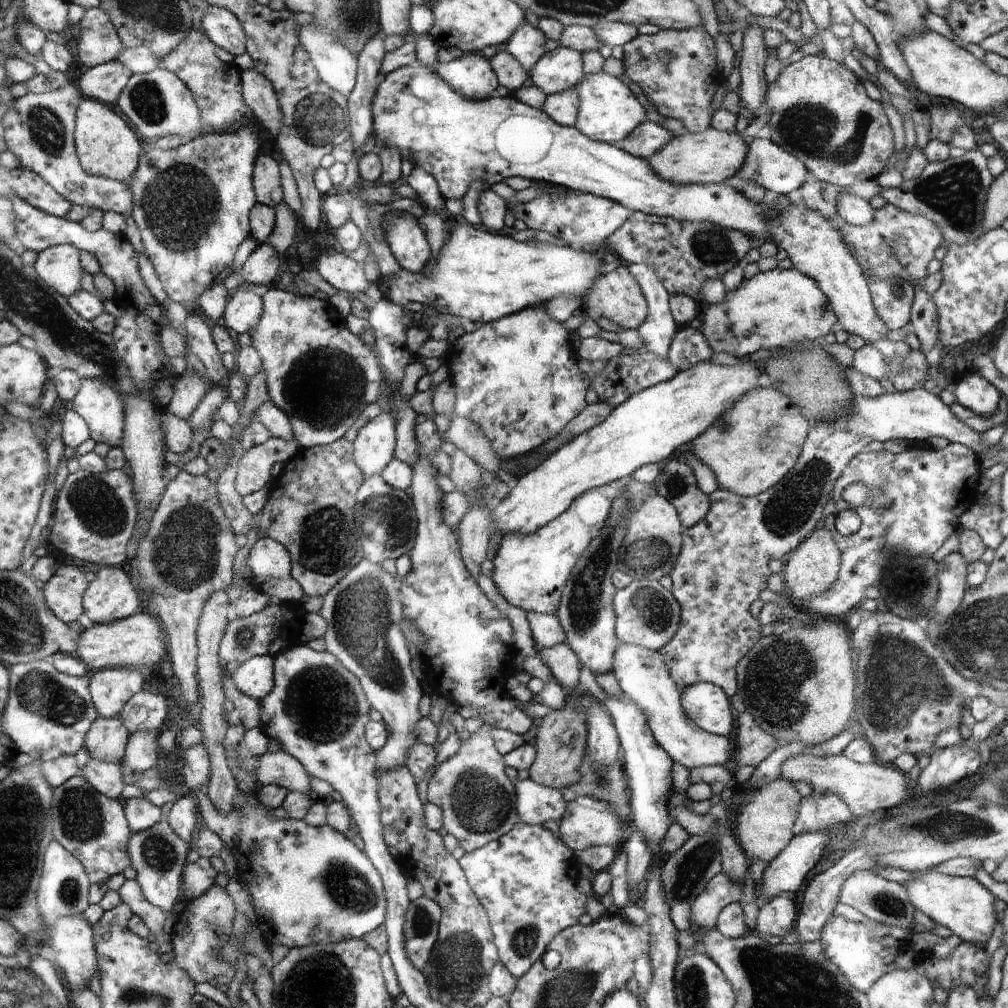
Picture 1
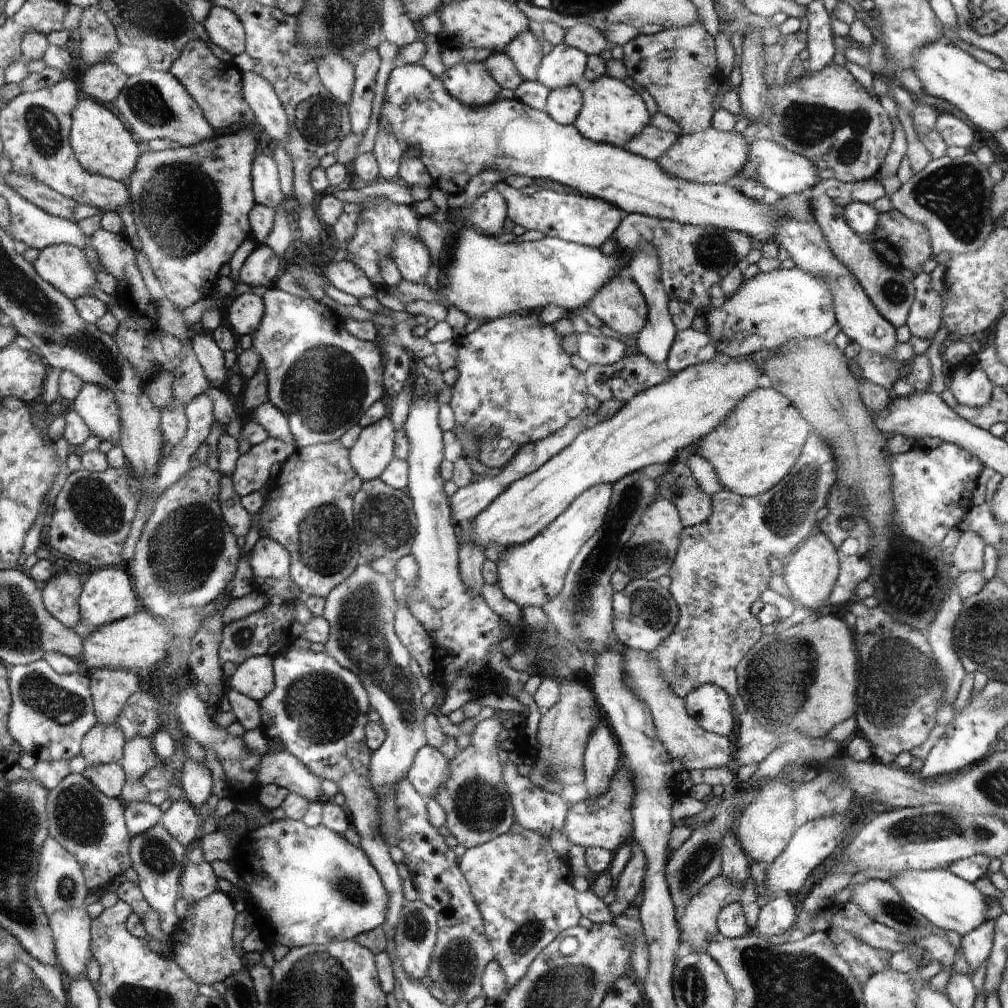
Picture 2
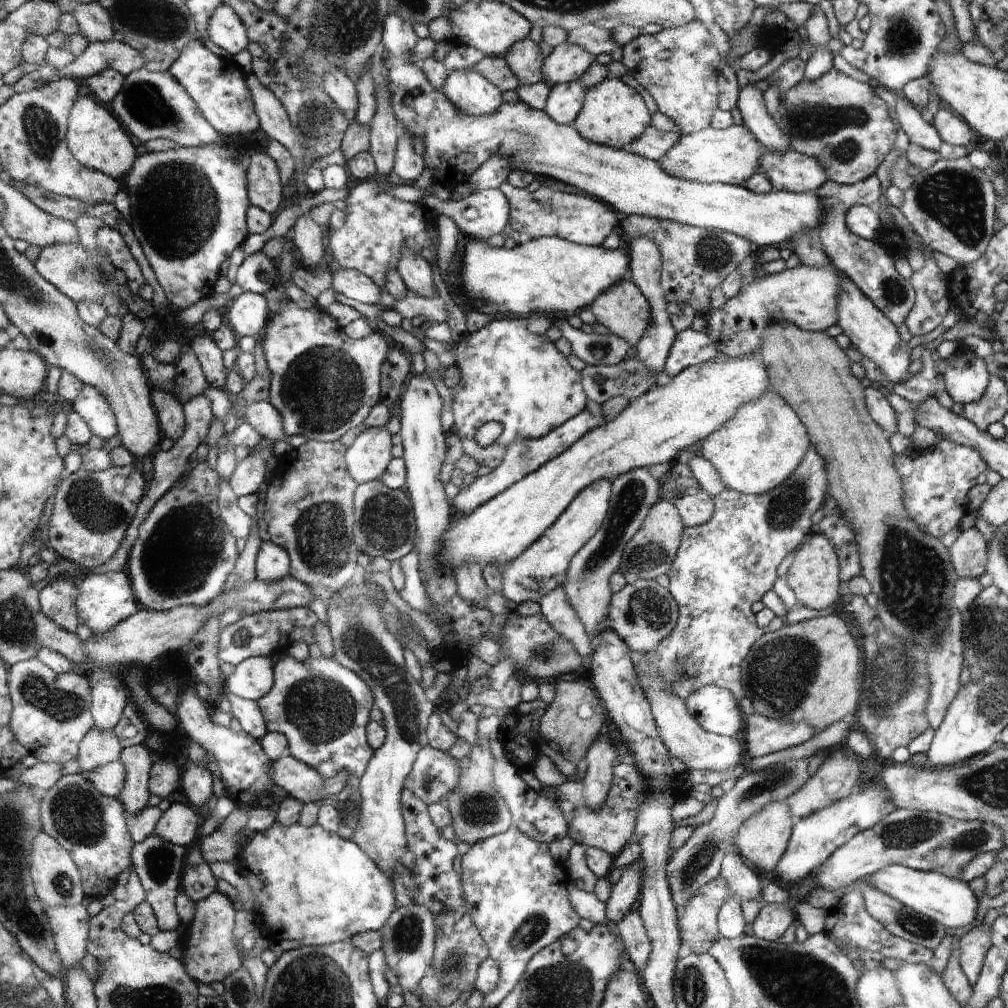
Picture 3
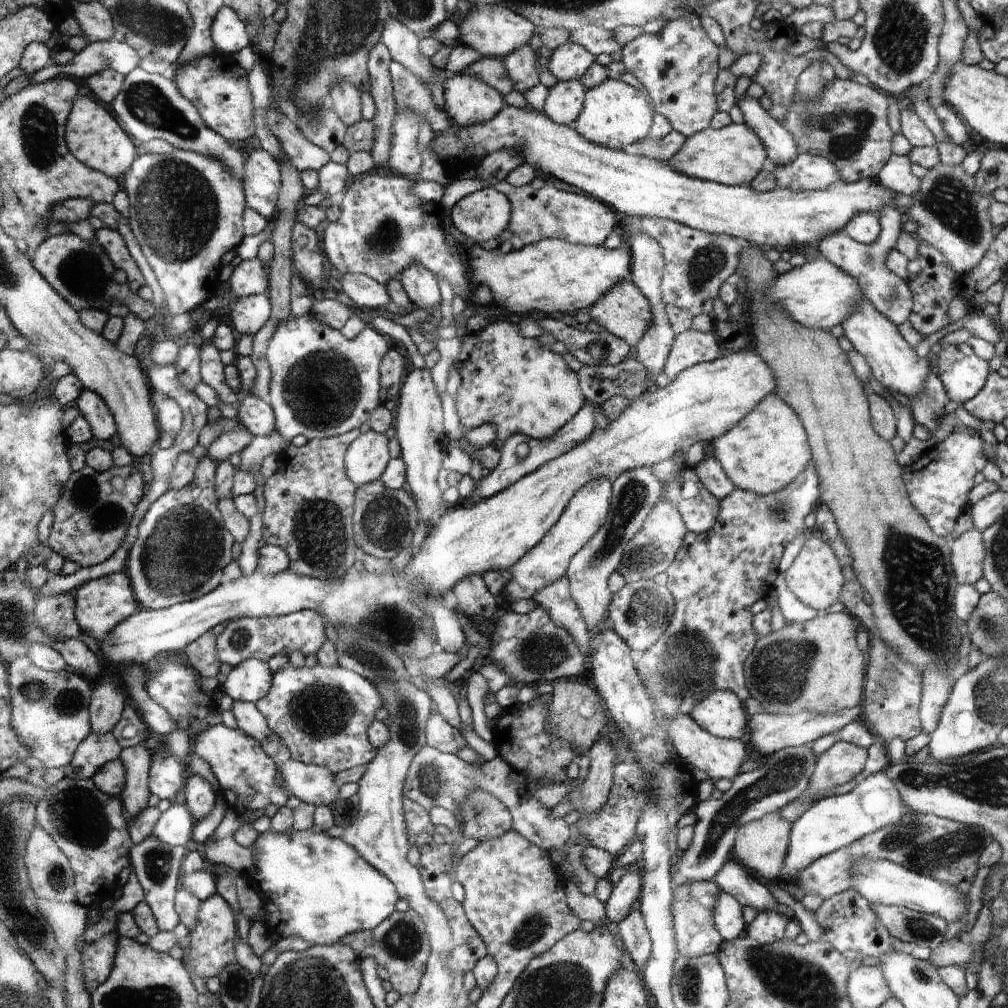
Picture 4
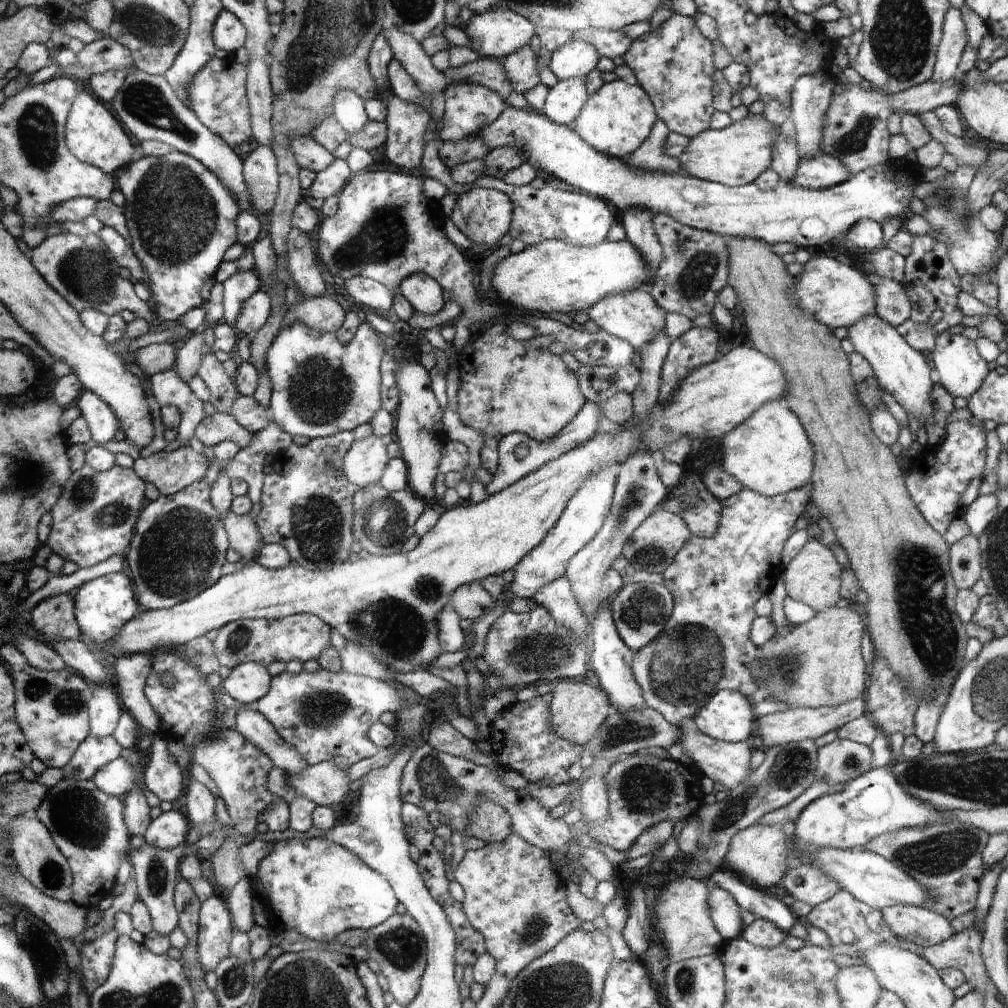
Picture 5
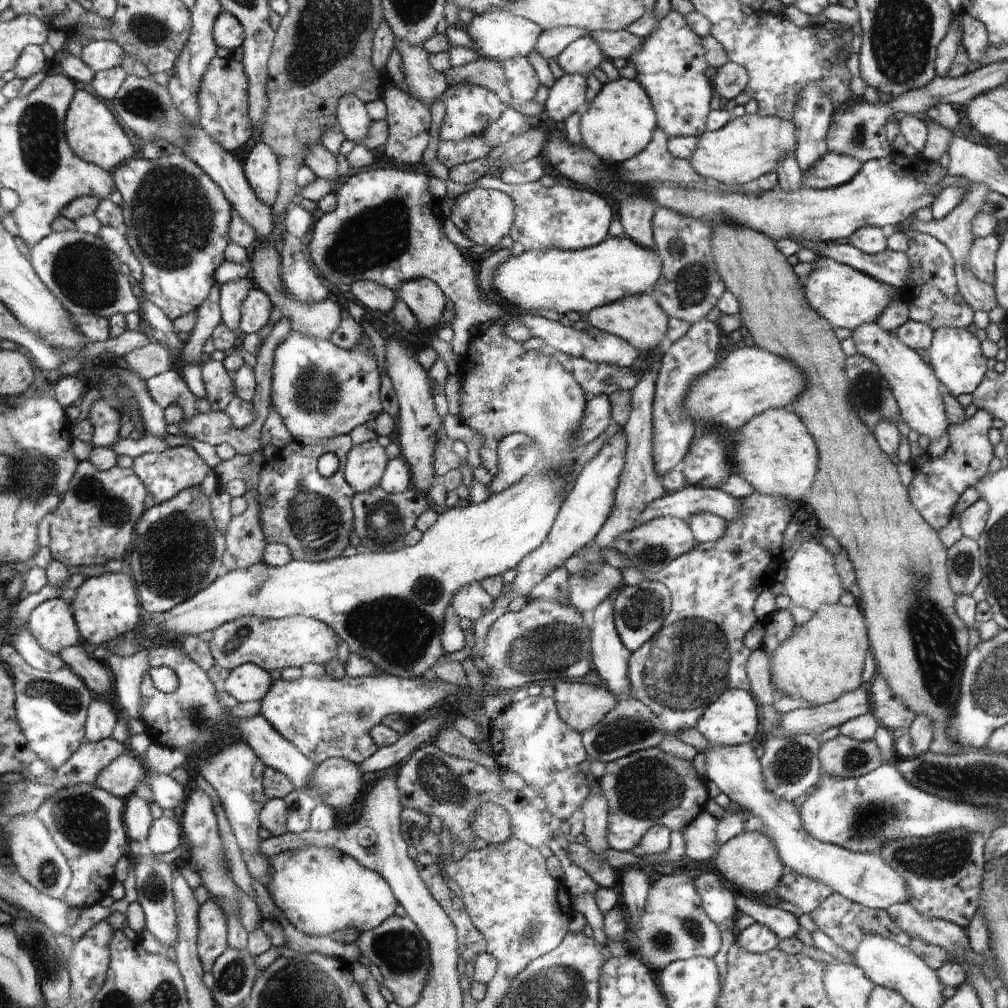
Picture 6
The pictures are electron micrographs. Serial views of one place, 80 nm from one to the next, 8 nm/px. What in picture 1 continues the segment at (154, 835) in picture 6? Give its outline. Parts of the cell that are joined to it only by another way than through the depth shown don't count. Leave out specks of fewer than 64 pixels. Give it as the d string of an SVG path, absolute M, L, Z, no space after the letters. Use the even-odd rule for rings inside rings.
M186 795L173 802L172 809L167 818L168 824L178 833L183 841L190 843L192 832L196 824L201 822L198 808L198 800L192 795Z

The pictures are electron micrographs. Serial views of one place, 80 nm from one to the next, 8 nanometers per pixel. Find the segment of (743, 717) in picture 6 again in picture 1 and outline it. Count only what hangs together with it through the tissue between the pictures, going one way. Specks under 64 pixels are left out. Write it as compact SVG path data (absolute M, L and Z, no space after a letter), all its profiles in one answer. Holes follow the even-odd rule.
M697 682L683 690L682 703L686 715L706 732L728 736L732 730L732 712L723 688L707 682Z

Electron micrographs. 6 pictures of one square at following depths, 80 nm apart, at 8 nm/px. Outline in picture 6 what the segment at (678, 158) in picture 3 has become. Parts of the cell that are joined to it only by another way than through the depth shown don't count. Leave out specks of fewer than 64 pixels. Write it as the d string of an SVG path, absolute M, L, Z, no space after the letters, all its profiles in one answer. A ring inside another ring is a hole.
M744 114L740 118L732 117L730 122L716 131L705 131L699 137L696 152L690 156L692 168L706 179L713 179L729 187L740 187L755 183L760 176L774 172L786 156L794 156L799 143L799 131L794 120L785 120L776 116L762 117L756 114Z

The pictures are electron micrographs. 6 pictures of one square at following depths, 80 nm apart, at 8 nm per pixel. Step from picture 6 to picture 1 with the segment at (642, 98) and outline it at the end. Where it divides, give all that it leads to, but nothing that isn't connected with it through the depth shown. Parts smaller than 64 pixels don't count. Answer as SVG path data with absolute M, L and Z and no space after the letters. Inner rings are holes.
M604 71L596 74L585 74L584 79L576 86L579 94L579 116L575 127L584 136L608 144L619 144L630 135L640 123L644 122L644 108L636 96L624 86L618 78L612 78Z

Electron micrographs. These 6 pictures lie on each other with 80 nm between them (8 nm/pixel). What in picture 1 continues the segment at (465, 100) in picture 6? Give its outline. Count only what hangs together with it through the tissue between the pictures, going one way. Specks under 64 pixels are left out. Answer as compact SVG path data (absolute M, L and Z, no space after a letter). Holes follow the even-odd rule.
M475 52L464 53L447 63L436 63L434 71L453 89L471 99L490 98L498 88L498 74L491 61Z

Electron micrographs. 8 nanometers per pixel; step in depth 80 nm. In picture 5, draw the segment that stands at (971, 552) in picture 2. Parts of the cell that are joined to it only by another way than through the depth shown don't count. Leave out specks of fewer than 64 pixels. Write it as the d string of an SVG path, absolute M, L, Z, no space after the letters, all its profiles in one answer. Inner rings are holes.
M968 534L949 546L949 568L957 590L970 590L981 580L981 548L978 538Z

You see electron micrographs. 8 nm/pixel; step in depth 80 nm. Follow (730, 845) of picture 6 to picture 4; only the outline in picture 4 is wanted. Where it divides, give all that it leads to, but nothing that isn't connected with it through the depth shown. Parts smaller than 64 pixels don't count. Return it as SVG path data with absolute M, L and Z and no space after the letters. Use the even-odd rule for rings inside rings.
M774 811L761 819L747 822L740 826L740 830L737 832L734 856L746 868L750 868L750 872L754 872L766 880L774 880L780 874L782 864L785 863L786 850L790 850L788 848L788 832L790 832L790 824L780 816L780 811Z

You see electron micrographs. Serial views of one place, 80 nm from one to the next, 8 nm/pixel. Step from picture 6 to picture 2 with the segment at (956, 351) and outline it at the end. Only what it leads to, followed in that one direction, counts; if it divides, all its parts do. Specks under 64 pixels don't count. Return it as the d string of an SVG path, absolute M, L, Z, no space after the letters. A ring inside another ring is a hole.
M968 358L964 361L956 360L952 365L947 366L946 374L947 388L952 391L958 404L979 409L991 401L994 385L990 382L976 358Z

